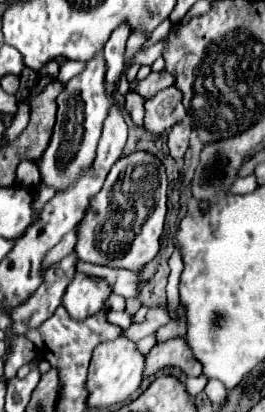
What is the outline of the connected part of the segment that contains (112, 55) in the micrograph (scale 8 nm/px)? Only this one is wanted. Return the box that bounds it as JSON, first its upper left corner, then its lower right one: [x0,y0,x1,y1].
[103,24,129,84]

